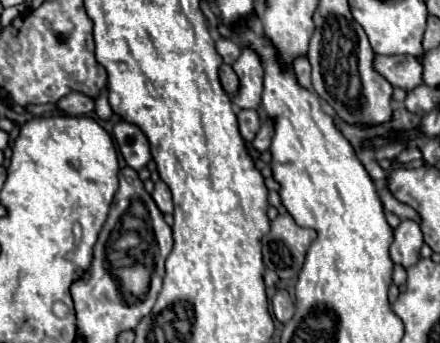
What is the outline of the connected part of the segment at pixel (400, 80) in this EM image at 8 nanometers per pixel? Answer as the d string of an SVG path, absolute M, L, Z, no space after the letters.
M375 57L375 69L393 85L401 89L415 89L423 85L423 59L419 57Z

